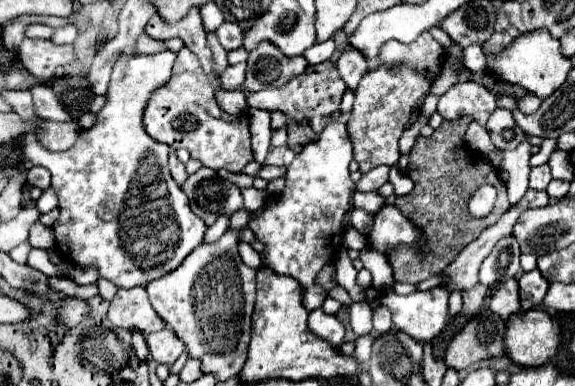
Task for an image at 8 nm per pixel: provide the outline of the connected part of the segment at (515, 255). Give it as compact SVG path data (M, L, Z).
M511 235L503 237L489 253L489 257L483 261L479 271L479 281L491 287L503 279L513 279L521 271L519 255L521 253L519 253L517 241Z

